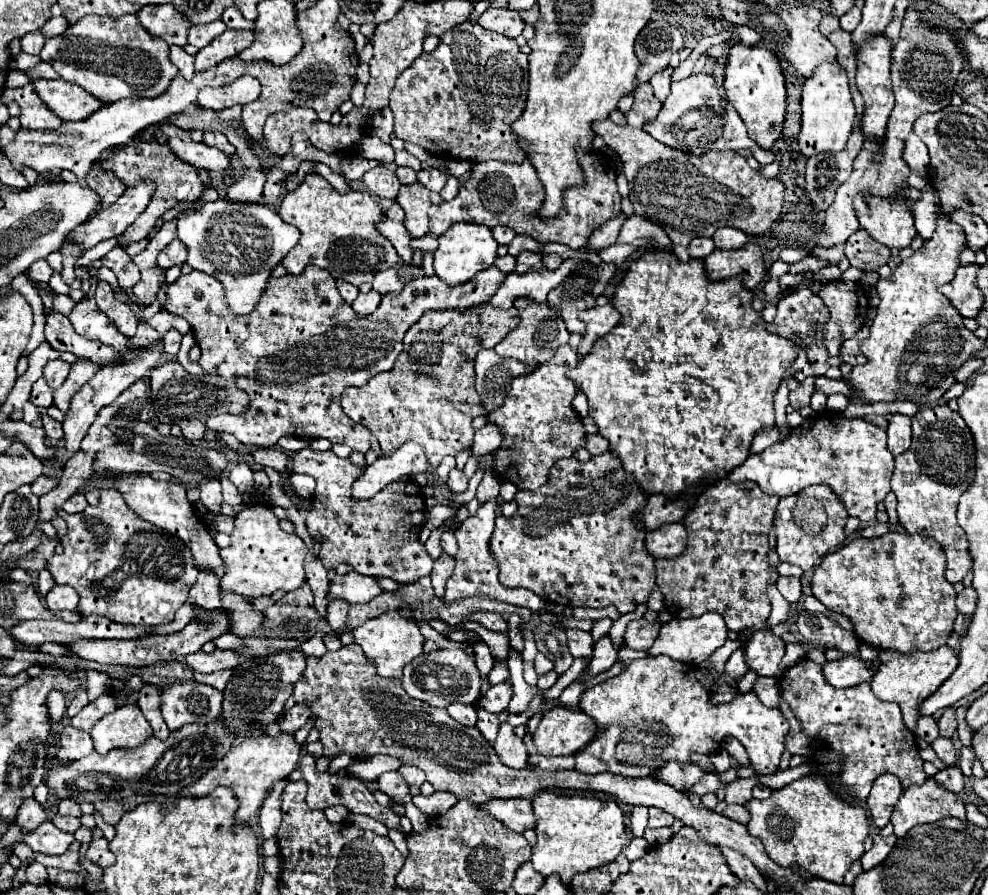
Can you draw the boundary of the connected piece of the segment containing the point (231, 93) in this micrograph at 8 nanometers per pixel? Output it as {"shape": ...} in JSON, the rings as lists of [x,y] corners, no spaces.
{"shape":[[[245,74],[227,86],[203,88],[199,92],[199,106],[209,110],[225,110],[235,104],[245,106],[257,100],[259,94],[261,94],[261,84],[257,82],[257,78]]]}

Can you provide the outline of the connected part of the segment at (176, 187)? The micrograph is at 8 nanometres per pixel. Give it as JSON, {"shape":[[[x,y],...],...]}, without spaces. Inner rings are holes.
{"shape":[[[156,142],[138,144],[127,144],[127,146],[121,146],[121,148],[115,148],[115,150],[105,150],[103,160],[99,162],[101,168],[105,170],[111,170],[117,178],[121,178],[127,186],[133,186],[135,182],[145,182],[145,180],[151,180],[157,184],[157,190],[151,198],[151,204],[147,206],[147,210],[127,228],[127,232],[123,236],[119,236],[119,240],[143,240],[151,228],[155,226],[155,222],[161,218],[161,214],[169,208],[173,208],[177,202],[193,202],[193,200],[199,200],[205,184],[201,182],[199,178],[199,170],[189,166],[187,162],[181,162],[167,144],[159,144]]]}

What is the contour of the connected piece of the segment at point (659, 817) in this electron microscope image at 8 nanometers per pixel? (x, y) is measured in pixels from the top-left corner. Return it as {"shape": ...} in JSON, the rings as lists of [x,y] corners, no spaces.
{"shape":[[[649,808],[649,828],[663,828],[663,826],[671,826],[675,818],[669,818],[669,814],[665,814],[663,810],[657,808]]]}

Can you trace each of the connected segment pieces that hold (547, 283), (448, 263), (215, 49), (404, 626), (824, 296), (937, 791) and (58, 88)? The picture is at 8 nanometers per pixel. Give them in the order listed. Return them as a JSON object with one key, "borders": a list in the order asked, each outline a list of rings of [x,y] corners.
{"borders":[[[[583,258],[565,260],[555,272],[543,270],[543,272],[529,272],[529,274],[507,274],[507,280],[499,286],[497,294],[489,300],[497,308],[511,308],[515,298],[533,298],[535,302],[545,302],[547,294],[559,286],[565,276],[571,274],[571,270],[581,262]]],[[[459,222],[439,238],[439,248],[435,250],[435,262],[433,262],[435,274],[449,286],[465,284],[469,282],[469,278],[473,278],[473,274],[489,268],[495,262],[497,246],[499,244],[493,238],[491,228],[473,222]]],[[[225,30],[209,46],[199,50],[199,54],[195,56],[195,68],[207,70],[211,66],[217,66],[225,58],[235,58],[241,50],[249,48],[251,44],[253,44],[251,30]]],[[[385,612],[377,618],[371,618],[369,622],[363,622],[353,630],[353,638],[363,648],[367,660],[371,660],[377,666],[377,674],[385,678],[401,678],[403,666],[417,658],[423,652],[425,644],[419,626],[413,620],[405,618],[401,612]]],[[[837,280],[821,284],[817,296],[831,312],[831,318],[823,328],[823,342],[829,356],[839,356],[843,340],[853,338],[865,322],[865,312],[869,308],[867,290],[861,282]]],[[[927,778],[921,786],[909,786],[909,790],[901,794],[891,814],[891,824],[895,826],[895,836],[903,838],[913,826],[943,818],[965,820],[965,802],[959,794],[935,782],[935,778]]],[[[37,80],[33,82],[33,86],[39,98],[61,120],[85,120],[95,110],[105,106],[105,102],[101,102],[81,86],[69,84],[65,80]]]]}

